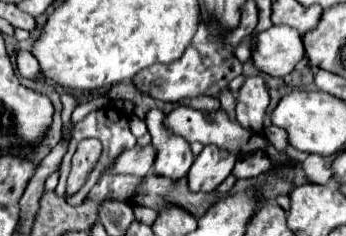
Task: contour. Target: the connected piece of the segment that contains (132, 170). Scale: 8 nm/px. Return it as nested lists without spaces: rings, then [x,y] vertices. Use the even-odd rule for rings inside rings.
[[[134,146],[132,150],[124,150],[116,162],[112,164],[110,170],[106,170],[106,174],[132,174],[132,176],[146,176],[152,166],[154,166],[154,146]]]

